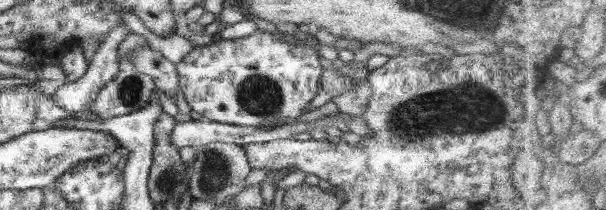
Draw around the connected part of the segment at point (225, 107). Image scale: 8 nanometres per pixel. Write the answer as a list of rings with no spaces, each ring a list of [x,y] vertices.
[[[257,30],[245,38],[221,39],[193,48],[176,64],[176,71],[185,100],[195,112],[202,114],[203,120],[177,121],[171,131],[171,144],[196,149],[213,142],[242,146],[298,138],[315,127],[326,131],[326,124],[337,126],[339,122],[345,122],[342,130],[347,130],[355,117],[341,111],[314,122],[295,121],[320,89],[324,68],[319,63],[319,44],[312,35],[299,46],[285,42],[279,34]]]

